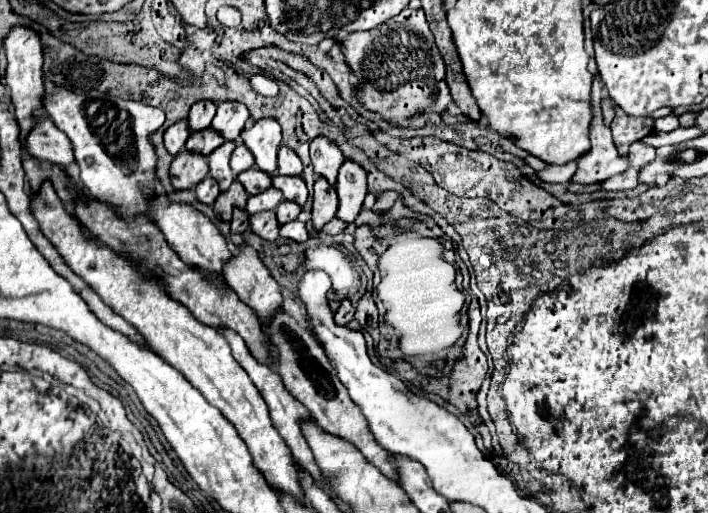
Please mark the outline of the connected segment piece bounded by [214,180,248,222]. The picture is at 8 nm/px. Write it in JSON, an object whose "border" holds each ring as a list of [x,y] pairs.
{"border":[[[236,180],[234,186],[230,186],[230,190],[226,190],[226,192],[222,192],[218,196],[218,200],[214,202],[214,214],[220,220],[230,222],[234,208],[246,210],[246,200],[248,200],[248,194],[246,194],[246,190],[242,190],[242,184]]]}

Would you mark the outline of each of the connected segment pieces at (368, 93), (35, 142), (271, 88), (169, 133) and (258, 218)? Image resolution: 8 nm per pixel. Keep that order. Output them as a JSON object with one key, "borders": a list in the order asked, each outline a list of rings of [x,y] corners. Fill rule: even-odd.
{"borders":[[[[406,6],[398,16],[390,18],[382,26],[366,32],[352,32],[342,42],[342,54],[346,56],[346,64],[352,74],[358,78],[358,102],[370,110],[378,112],[386,122],[402,128],[424,128],[426,124],[436,124],[446,114],[448,104],[452,102],[448,84],[446,84],[446,64],[438,52],[434,36],[428,28],[428,20],[422,8]]],[[[48,116],[42,118],[42,122],[38,122],[38,126],[30,132],[28,150],[36,158],[54,162],[62,168],[68,168],[72,162],[76,162],[72,142],[68,140],[68,136],[64,132],[60,132],[54,126],[54,122]]],[[[264,74],[252,76],[252,78],[250,78],[250,84],[254,86],[254,90],[258,90],[258,94],[266,94],[266,96],[278,94],[278,84],[276,84],[272,78],[264,76]]],[[[186,120],[176,122],[174,126],[170,126],[170,128],[164,132],[164,146],[166,146],[166,150],[168,150],[172,156],[178,156],[180,150],[184,148],[188,136],[190,136],[190,130],[188,130],[188,126],[186,126]]],[[[262,212],[262,214],[250,216],[250,230],[268,242],[274,242],[278,238],[278,232],[280,232],[276,214],[274,212]]]]}

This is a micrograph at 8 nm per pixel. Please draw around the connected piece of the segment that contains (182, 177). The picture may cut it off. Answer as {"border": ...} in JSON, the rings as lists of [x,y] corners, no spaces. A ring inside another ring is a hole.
{"border":[[[182,154],[172,160],[170,168],[170,180],[176,190],[188,190],[200,184],[208,174],[208,162],[206,158],[198,158],[198,154]]]}

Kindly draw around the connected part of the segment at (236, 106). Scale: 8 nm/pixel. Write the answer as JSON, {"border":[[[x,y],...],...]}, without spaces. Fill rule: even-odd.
{"border":[[[222,102],[218,104],[218,112],[210,124],[214,132],[218,132],[224,140],[236,142],[240,138],[240,132],[244,130],[244,124],[248,120],[248,110],[240,102]]]}

